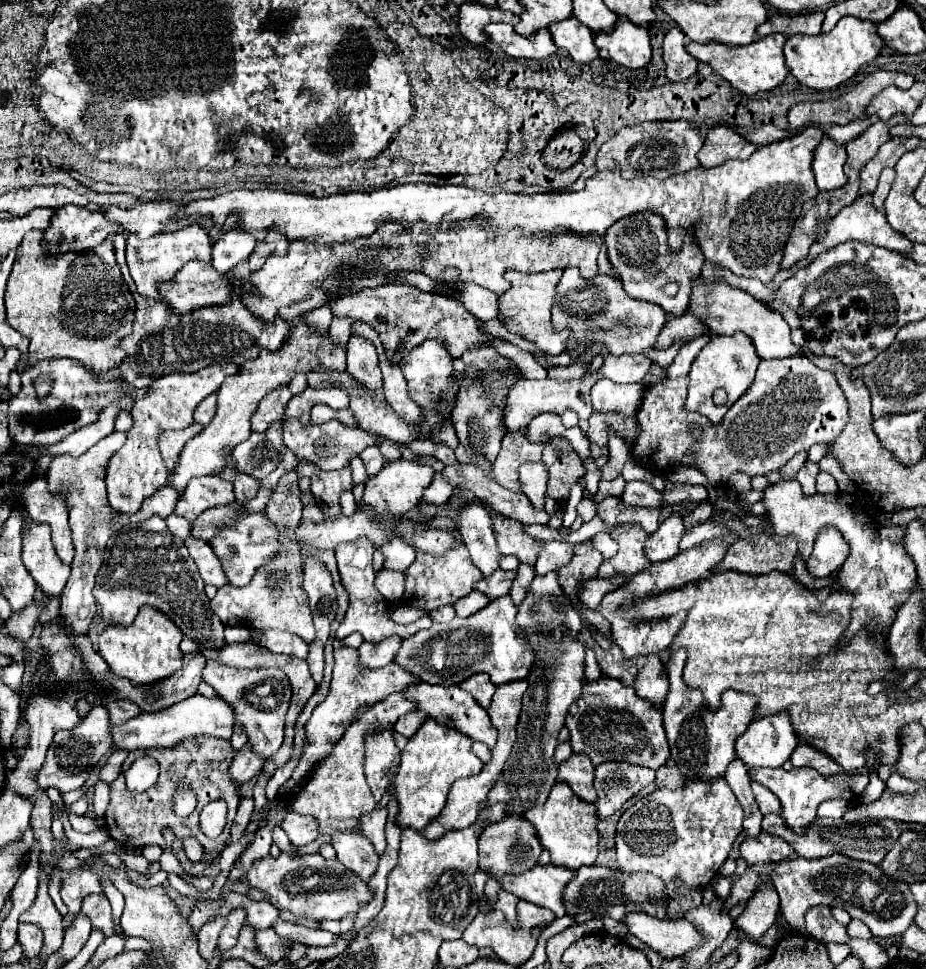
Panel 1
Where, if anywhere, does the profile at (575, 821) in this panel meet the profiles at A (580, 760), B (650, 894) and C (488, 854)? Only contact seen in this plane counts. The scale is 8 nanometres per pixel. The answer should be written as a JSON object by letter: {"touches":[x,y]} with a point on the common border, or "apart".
{"A":{"touches":[575,793]},"B":{"touches":[584,865]},"C":{"touches":[536,832]}}

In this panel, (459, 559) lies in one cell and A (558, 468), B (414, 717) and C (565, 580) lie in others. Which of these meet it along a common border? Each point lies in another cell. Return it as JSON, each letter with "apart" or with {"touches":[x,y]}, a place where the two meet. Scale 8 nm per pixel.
{"A":"apart","B":"apart","C":"apart"}

